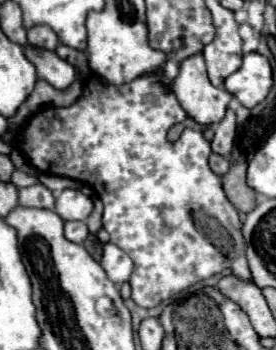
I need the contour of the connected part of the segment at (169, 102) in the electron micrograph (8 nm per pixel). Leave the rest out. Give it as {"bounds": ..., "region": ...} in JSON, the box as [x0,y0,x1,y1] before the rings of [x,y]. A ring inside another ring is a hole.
{"bounds":[17,72,253,308],"region":[[[157,72],[157,74],[147,74],[147,76],[139,76],[139,78],[135,78],[133,82],[125,84],[125,86],[115,86],[115,88],[113,88],[111,84],[107,84],[107,80],[103,80],[101,76],[97,76],[95,82],[93,82],[93,78],[91,78],[91,82],[83,88],[83,94],[81,94],[81,98],[79,98],[75,104],[65,106],[65,108],[47,108],[47,110],[43,110],[43,112],[35,114],[35,116],[25,124],[25,128],[23,128],[23,132],[21,132],[21,136],[19,136],[19,142],[17,142],[17,146],[27,154],[27,158],[31,160],[31,164],[33,164],[37,170],[47,172],[47,174],[55,174],[55,176],[67,176],[67,178],[75,178],[75,180],[87,182],[87,184],[99,194],[99,198],[101,198],[103,204],[105,204],[103,228],[109,232],[111,242],[117,244],[119,248],[123,248],[123,252],[127,252],[129,258],[133,260],[135,270],[133,270],[131,280],[129,280],[129,284],[131,284],[131,288],[133,288],[131,298],[135,300],[135,304],[143,306],[143,308],[153,308],[153,306],[157,306],[157,304],[169,300],[171,296],[179,294],[181,290],[185,290],[185,288],[189,288],[189,286],[193,286],[193,284],[197,284],[197,282],[201,282],[201,280],[207,280],[207,278],[219,274],[219,272],[225,270],[225,268],[229,268],[237,278],[247,280],[247,282],[253,282],[251,272],[249,272],[249,266],[247,266],[247,258],[245,258],[245,248],[247,248],[247,244],[245,244],[245,238],[243,238],[243,234],[241,234],[241,216],[239,216],[239,212],[233,208],[233,204],[227,200],[227,196],[225,196],[225,192],[223,192],[223,186],[221,186],[221,178],[219,178],[219,176],[209,168],[209,164],[207,164],[207,158],[209,158],[209,154],[211,154],[211,144],[203,138],[201,132],[193,132],[191,128],[185,128],[183,134],[181,134],[181,138],[179,138],[177,142],[173,142],[173,144],[167,142],[167,132],[169,132],[169,128],[171,128],[173,124],[183,122],[185,118],[187,118],[187,114],[185,114],[185,110],[181,108],[181,104],[177,102],[175,94],[173,94],[171,90],[165,90],[165,88],[161,86],[161,72]]]}

